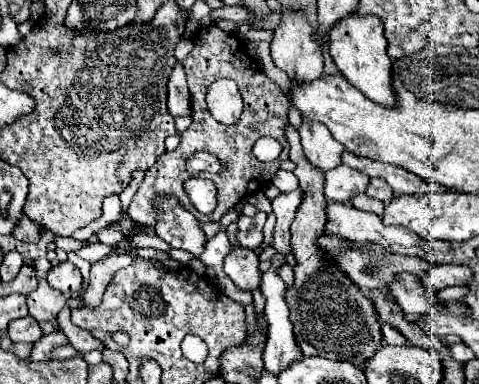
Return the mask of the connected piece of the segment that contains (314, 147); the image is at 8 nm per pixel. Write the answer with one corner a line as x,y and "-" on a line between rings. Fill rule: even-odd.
306,121
298,129
302,137
302,147
306,153
306,159
320,171
330,171
332,167
340,165
340,155
344,147
332,137
332,133
322,123

